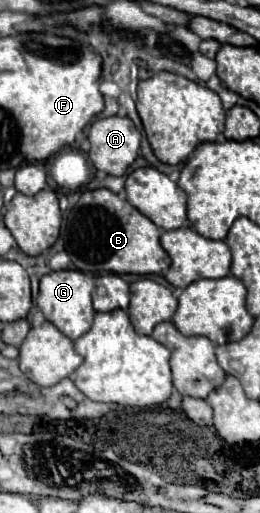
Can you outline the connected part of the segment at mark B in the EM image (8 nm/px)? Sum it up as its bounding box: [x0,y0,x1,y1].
[62,189,170,275]

